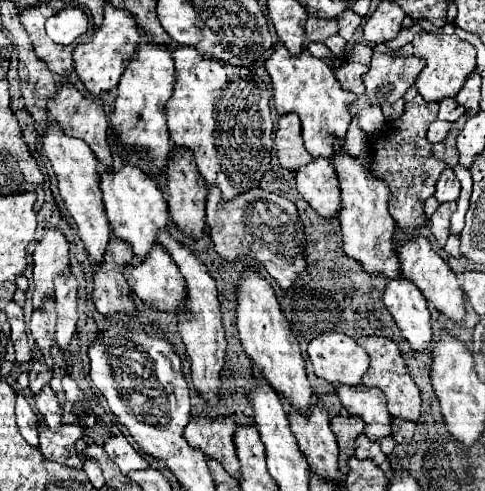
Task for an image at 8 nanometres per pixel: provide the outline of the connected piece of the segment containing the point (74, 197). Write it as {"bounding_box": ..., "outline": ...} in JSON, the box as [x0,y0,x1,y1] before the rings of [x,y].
{"bounding_box":[41,122,109,264],"outline":[[[49,122],[49,128],[43,132],[41,146],[43,154],[53,164],[53,170],[59,180],[59,194],[65,200],[67,210],[79,228],[79,236],[85,244],[85,250],[93,258],[93,264],[101,264],[105,248],[109,244],[109,220],[105,216],[103,196],[99,188],[99,162],[93,156],[93,150],[83,140],[65,136],[55,122]]]}

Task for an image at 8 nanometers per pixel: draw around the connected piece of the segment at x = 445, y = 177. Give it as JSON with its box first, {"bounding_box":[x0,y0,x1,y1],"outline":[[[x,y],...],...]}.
{"bounding_box":[435,168,459,202],"outline":[[[445,168],[437,182],[435,198],[439,202],[451,202],[451,200],[457,200],[457,196],[459,196],[459,180],[455,178],[455,172],[451,168]]]}

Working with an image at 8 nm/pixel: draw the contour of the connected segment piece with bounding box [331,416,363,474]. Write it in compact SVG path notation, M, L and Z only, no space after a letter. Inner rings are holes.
M335 416L331 420L331 430L339 444L339 470L347 474L347 460L353 456L353 444L359 434L363 434L363 420L355 416Z

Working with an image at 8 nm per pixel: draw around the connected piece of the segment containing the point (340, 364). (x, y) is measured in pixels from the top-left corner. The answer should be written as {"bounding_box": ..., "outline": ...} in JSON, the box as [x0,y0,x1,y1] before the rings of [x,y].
{"bounding_box":[307,332,369,386],"outline":[[[325,332],[313,338],[307,354],[315,374],[335,386],[359,386],[369,368],[367,352],[351,336],[337,332]]]}

